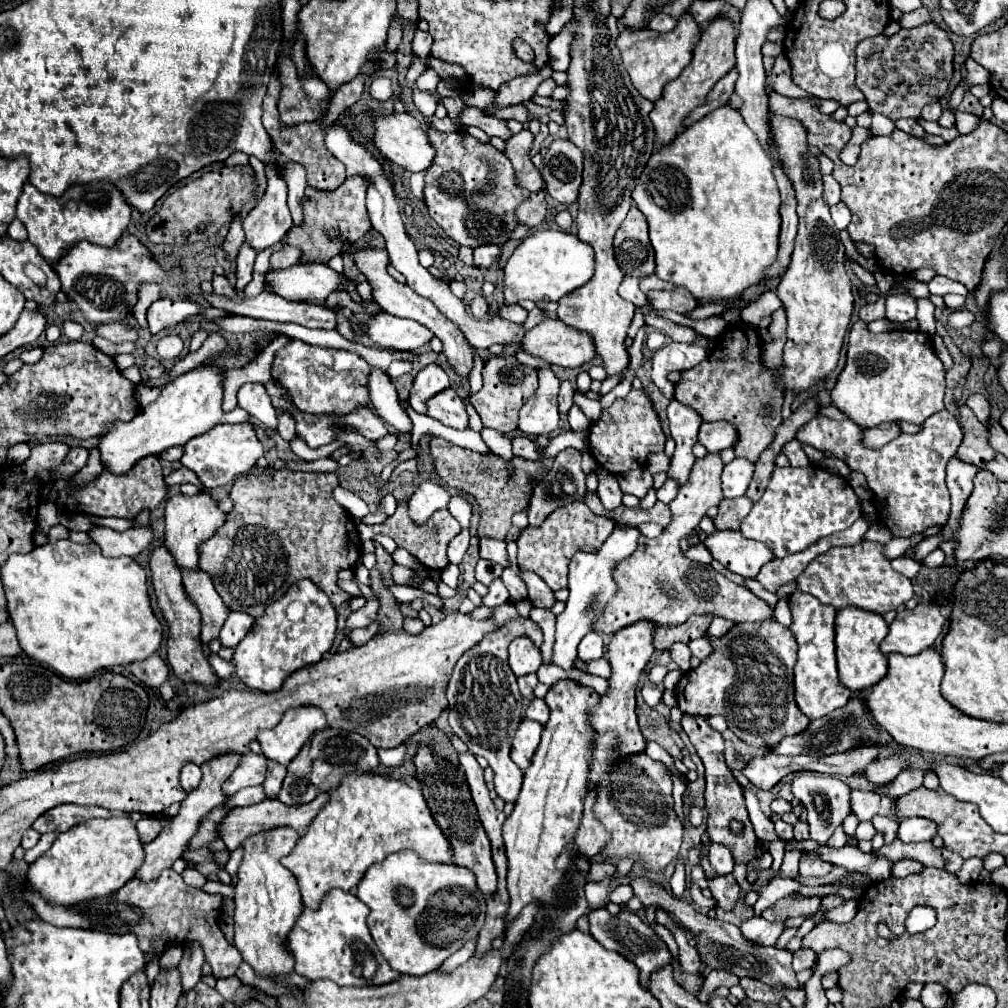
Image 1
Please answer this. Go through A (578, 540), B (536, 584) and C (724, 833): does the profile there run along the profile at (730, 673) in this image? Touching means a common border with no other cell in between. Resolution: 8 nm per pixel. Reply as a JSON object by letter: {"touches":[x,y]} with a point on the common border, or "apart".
{"A":"apart","B":"apart","C":{"touches":[696,715]}}

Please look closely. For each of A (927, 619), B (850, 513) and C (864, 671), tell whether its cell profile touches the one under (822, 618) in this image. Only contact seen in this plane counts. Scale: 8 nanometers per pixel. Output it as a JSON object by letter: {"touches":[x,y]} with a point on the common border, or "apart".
{"A":"apart","B":"apart","C":{"touches":[835,655]}}

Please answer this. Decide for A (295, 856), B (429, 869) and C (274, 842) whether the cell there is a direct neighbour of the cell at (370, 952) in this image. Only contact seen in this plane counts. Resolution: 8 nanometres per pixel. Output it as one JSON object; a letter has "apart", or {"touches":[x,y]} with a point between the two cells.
{"A":{"touches":[325,894]},"B":{"touches":[371,936]},"C":{"touches":[286,935]}}

